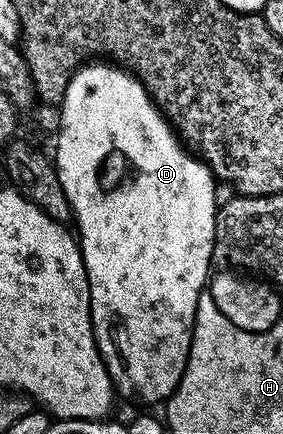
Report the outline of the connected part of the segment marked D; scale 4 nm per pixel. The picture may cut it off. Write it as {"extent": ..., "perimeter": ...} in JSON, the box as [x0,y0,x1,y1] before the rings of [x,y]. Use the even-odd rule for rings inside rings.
{"extent":[54,63,218,403],"perimeter":[[[84,63],[79,66],[73,72],[72,76],[68,79],[68,86],[64,92],[63,101],[59,102],[58,110],[60,115],[60,123],[58,126],[58,132],[60,134],[56,137],[56,157],[54,153],[54,164],[58,171],[58,179],[62,183],[62,191],[66,191],[66,199],[70,203],[72,208],[72,215],[74,218],[74,229],[78,234],[78,240],[80,243],[80,254],[84,260],[84,266],[86,267],[86,275],[88,276],[88,286],[90,287],[90,307],[92,308],[92,330],[96,336],[96,345],[100,348],[100,354],[104,360],[104,365],[108,369],[108,374],[112,376],[112,383],[117,394],[120,393],[124,397],[133,397],[136,401],[160,401],[160,403],[167,402],[171,397],[173,391],[178,387],[178,383],[182,379],[182,375],[186,371],[186,363],[188,362],[188,356],[190,355],[190,343],[192,342],[192,332],[194,331],[194,323],[196,322],[196,312],[198,311],[198,299],[201,293],[205,292],[206,286],[210,281],[210,262],[212,259],[212,244],[214,243],[214,231],[216,230],[216,211],[218,208],[218,200],[216,201],[216,188],[218,188],[218,182],[215,177],[212,176],[212,170],[200,160],[199,157],[193,155],[182,144],[177,132],[168,124],[168,118],[160,112],[156,102],[153,101],[151,95],[145,91],[143,83],[136,77],[133,77],[127,69],[121,69],[119,65],[115,63],[107,63],[108,65],[88,65],[92,63]]]}

